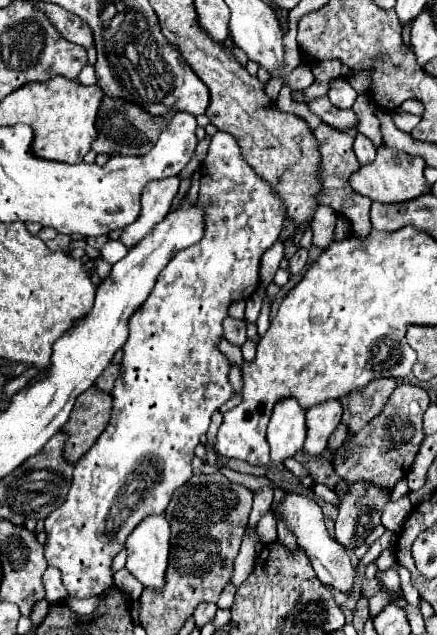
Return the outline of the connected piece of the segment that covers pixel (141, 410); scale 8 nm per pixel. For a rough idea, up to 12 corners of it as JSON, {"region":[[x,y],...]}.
{"region":[[212,137],[204,235],[132,315],[112,419],[46,517],[68,595],[192,477],[216,347],[286,207]]}

